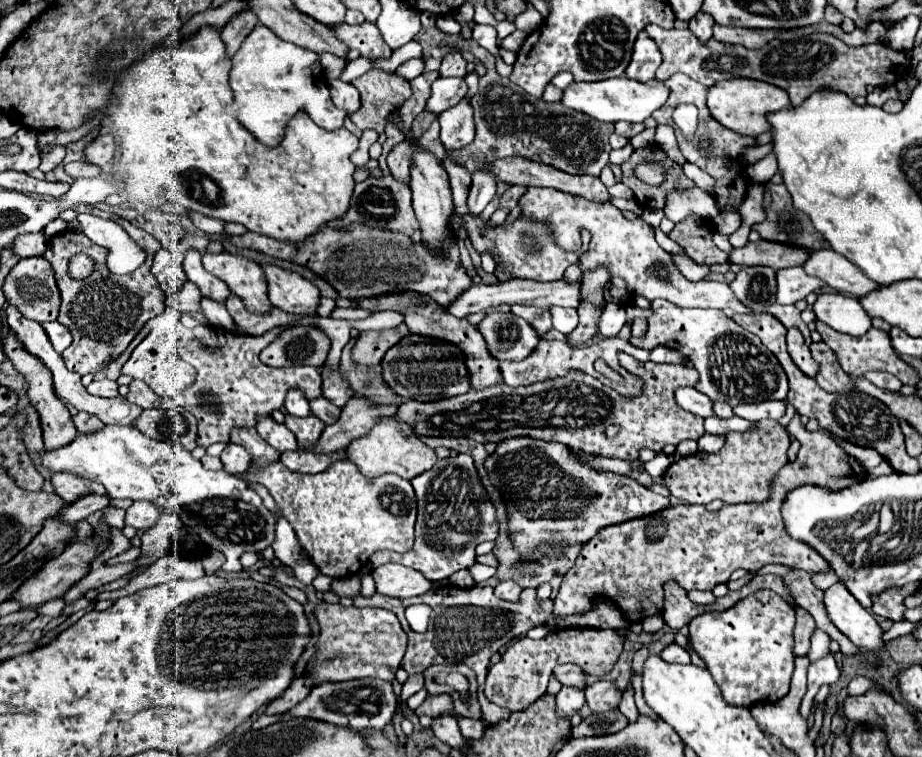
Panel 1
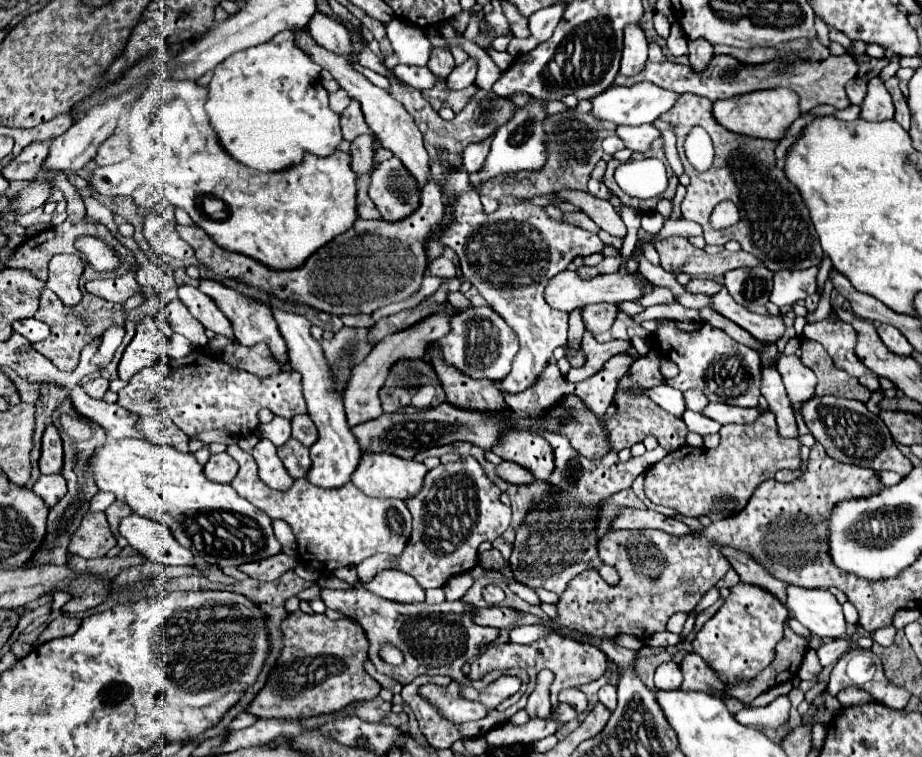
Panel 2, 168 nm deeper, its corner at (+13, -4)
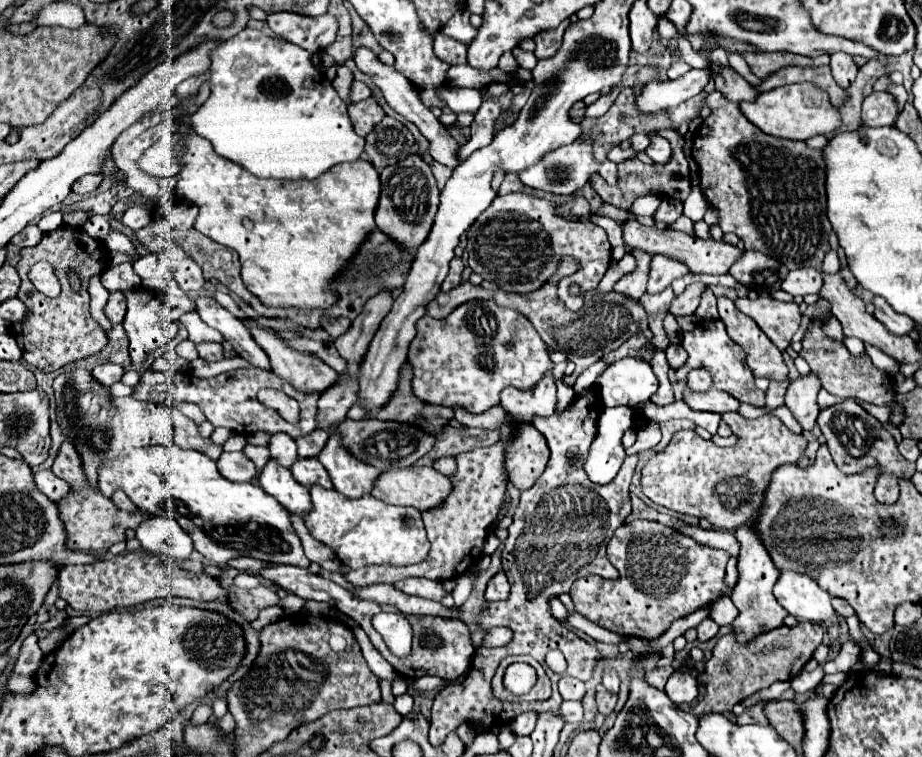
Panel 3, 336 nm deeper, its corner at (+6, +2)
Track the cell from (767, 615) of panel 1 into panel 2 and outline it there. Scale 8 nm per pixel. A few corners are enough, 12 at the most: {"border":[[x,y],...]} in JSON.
{"border":[[737,583],[691,647],[725,685],[775,657],[787,609]]}

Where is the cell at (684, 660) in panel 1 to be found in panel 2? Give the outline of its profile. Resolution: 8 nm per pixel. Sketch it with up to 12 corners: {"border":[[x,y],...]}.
{"border":[[671,659],[657,667],[655,687],[681,687],[679,665]]}

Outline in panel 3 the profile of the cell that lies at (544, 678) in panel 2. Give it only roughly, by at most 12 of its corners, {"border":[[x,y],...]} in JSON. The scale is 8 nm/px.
{"border":[[534,711],[522,713],[510,721],[516,737],[530,735],[536,725]]}

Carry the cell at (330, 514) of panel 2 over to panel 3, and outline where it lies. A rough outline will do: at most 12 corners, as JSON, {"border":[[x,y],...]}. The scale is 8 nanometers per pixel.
{"border":[[320,485],[310,535],[350,569],[414,565],[422,515]]}

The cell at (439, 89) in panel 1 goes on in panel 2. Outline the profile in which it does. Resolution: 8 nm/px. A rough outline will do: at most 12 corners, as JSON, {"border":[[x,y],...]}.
{"border":[[467,59],[445,79],[449,91],[473,85],[477,65]]}

